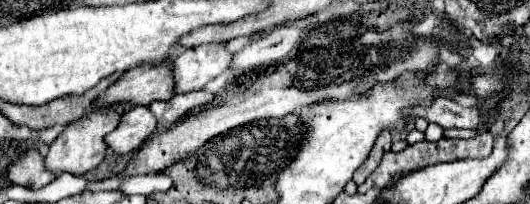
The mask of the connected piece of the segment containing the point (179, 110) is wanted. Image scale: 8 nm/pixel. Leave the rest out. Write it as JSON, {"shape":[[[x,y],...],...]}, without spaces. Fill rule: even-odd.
{"shape":[[[196,90],[192,94],[184,94],[180,98],[170,98],[166,102],[152,102],[150,112],[156,116],[156,120],[166,124],[176,124],[180,118],[190,114],[190,110],[196,110],[200,106],[210,104],[214,94],[208,94],[204,90]]]}

